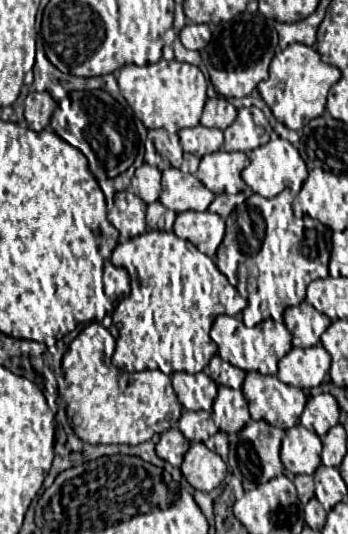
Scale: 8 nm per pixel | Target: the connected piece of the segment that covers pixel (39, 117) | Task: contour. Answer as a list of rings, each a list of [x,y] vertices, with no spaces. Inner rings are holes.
[[[31,92],[25,100],[25,120],[35,132],[49,126],[56,102],[48,92]]]

